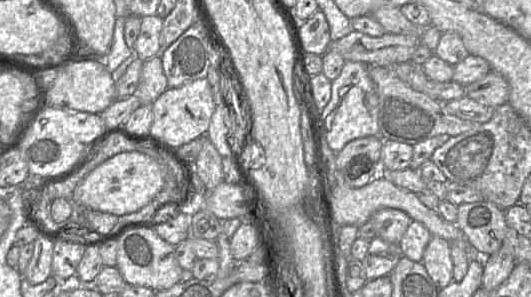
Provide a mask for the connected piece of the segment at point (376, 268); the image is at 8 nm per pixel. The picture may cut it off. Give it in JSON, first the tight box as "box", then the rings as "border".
{"box":[362,237,402,280],"border":[[[379,237],[373,238],[362,260],[367,280],[389,276],[402,256],[398,244],[387,243]]]}

